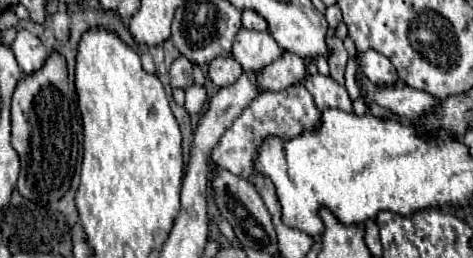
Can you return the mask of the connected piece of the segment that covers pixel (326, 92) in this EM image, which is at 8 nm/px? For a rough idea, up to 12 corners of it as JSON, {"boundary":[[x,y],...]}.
{"boundary":[[322,74],[308,76],[306,88],[318,110],[352,112],[344,86]]}

